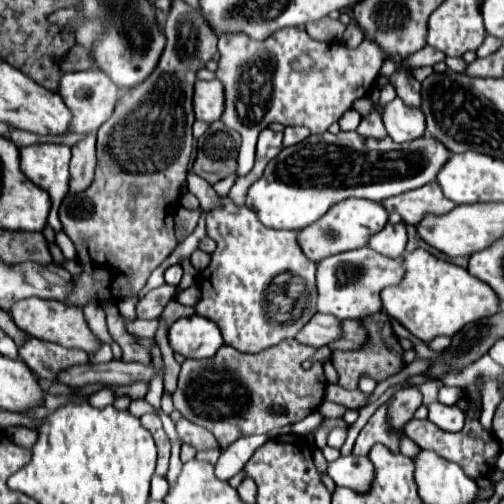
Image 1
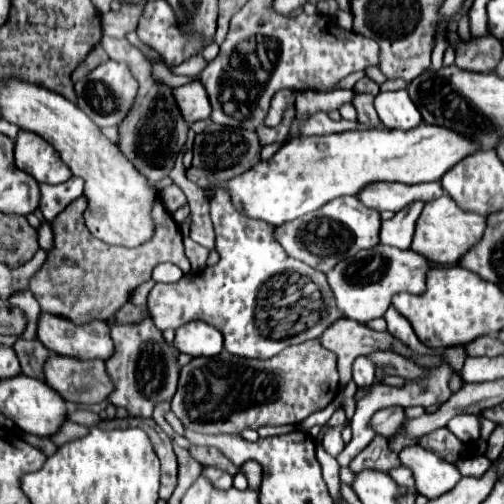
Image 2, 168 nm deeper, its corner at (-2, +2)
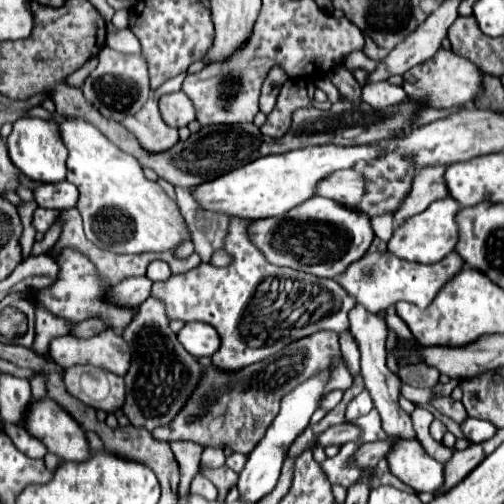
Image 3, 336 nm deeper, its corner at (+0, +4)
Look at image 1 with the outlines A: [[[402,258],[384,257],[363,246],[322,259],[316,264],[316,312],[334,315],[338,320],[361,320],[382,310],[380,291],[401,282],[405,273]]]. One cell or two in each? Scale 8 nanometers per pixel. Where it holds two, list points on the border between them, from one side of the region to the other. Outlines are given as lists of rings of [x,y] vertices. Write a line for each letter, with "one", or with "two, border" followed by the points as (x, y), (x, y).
A: one

